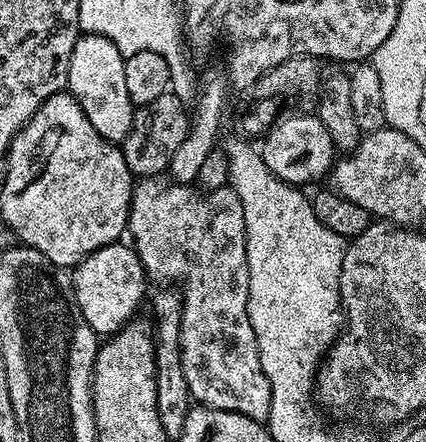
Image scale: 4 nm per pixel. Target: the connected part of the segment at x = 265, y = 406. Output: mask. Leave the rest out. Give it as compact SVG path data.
M145 178L140 181L134 187L133 201L129 207L129 226L127 229L128 235L133 235L131 239L132 247L135 249L137 257L141 259L141 264L145 268L145 275L150 281L153 280L185 280L185 288L183 287L183 305L181 307L181 365L183 366L183 372L187 378L189 386L189 395L198 405L207 408L218 408L219 410L227 410L228 412L234 412L235 414L243 414L247 418L252 420L260 420L262 422L268 421L272 408L272 392L271 382L267 382L267 374L263 374L263 366L259 362L259 346L255 342L255 330L251 326L251 318L247 318L247 294L249 293L249 271L247 270L247 246L245 245L245 223L243 222L243 202L239 202L239 194L235 194L235 190L231 187L220 188L219 190L211 190L206 192L204 190L198 190L196 187L187 184L178 184L176 182L169 182L166 188L161 188L157 192L158 181L153 178Z

